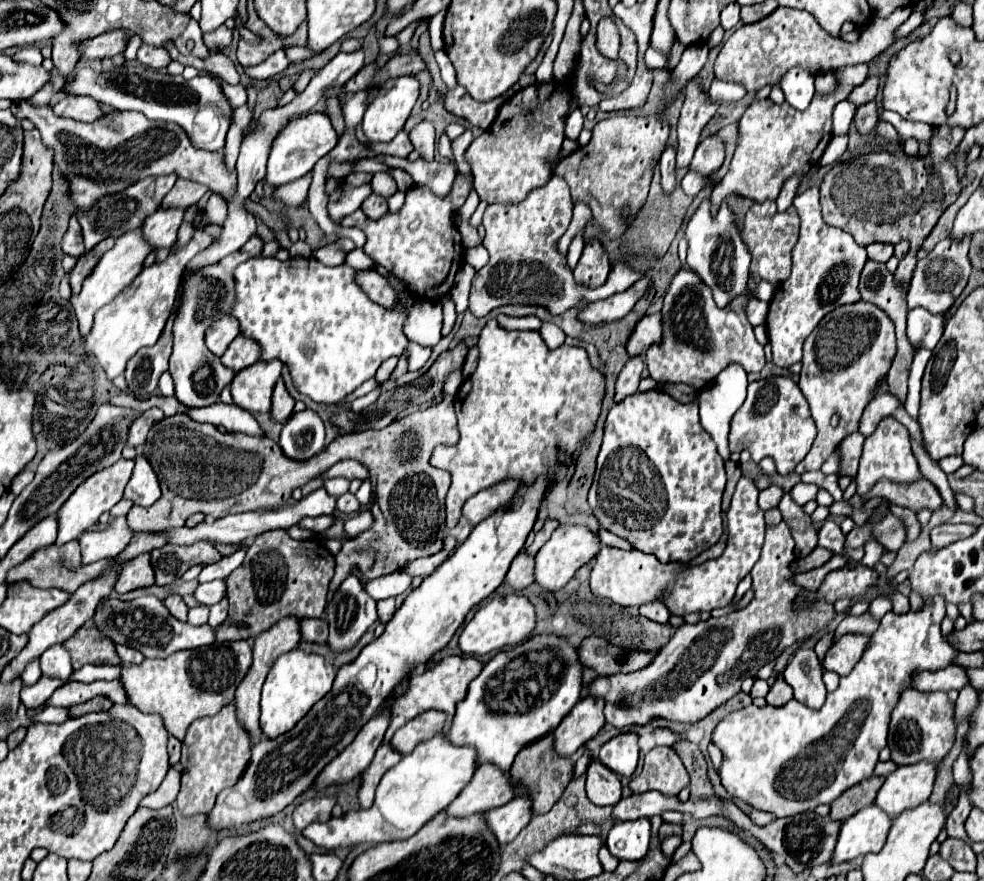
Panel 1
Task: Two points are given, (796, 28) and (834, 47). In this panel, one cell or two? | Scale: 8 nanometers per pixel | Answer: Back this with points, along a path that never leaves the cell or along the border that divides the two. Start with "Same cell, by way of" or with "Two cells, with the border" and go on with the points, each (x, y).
Same cell, by way of (827, 52)

